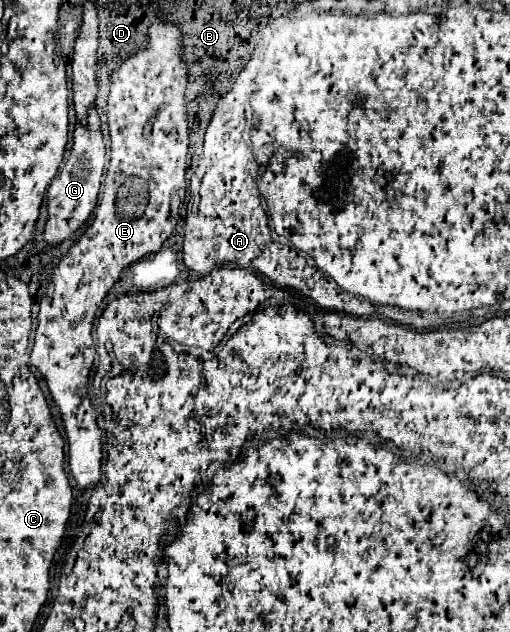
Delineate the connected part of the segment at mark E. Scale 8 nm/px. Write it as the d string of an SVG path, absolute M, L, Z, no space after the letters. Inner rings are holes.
M158 19L152 21L152 27L150 27L150 43L146 49L138 51L134 57L126 59L122 63L122 67L112 75L112 85L110 85L110 95L108 95L108 127L110 127L110 161L108 161L108 171L106 171L106 179L104 179L104 193L102 193L102 199L100 199L100 205L96 207L96 217L94 217L94 223L86 229L86 233L74 243L74 247L68 251L68 255L56 265L54 269L54 275L52 275L52 281L40 301L40 313L38 313L38 329L36 329L36 335L34 335L34 347L32 347L32 353L30 353L30 363L42 373L42 377L46 379L48 383L48 389L52 393L52 399L54 403L58 405L60 413L62 413L62 419L64 419L64 429L66 429L66 435L68 435L68 443L70 443L70 473L72 477L76 479L78 487L86 489L90 485L94 485L94 481L100 479L100 459L102 459L102 451L100 451L100 429L96 425L96 413L94 409L90 407L90 401L88 401L88 375L90 375L90 369L94 365L94 357L96 357L96 347L94 347L94 341L92 341L92 328L94 323L94 317L100 309L100 303L102 299L106 297L106 293L112 289L112 285L118 281L120 273L134 261L150 255L150 253L158 253L162 243L172 235L172 231L176 229L178 225L178 217L180 217L180 205L184 201L184 189L186 189L186 153L188 153L188 121L186 121L186 105L184 105L184 89L186 89L186 65L182 65L182 57L180 57L180 33L174 25L164 25L160 23ZM68 259L76 261L74 267L78 267L78 271L72 271L68 267Z

